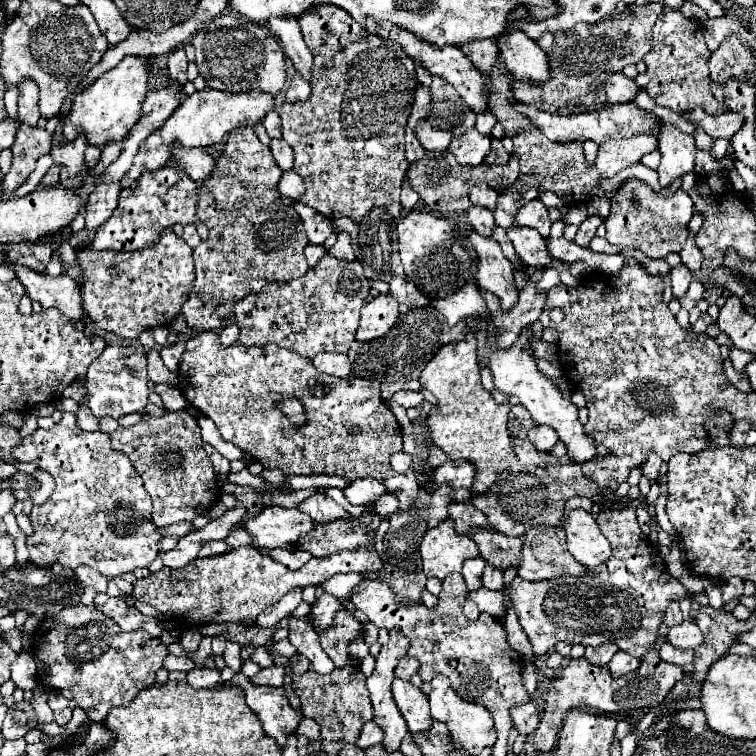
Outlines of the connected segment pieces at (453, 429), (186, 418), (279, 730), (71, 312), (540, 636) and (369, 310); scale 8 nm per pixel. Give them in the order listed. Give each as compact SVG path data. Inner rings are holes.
M468 332L462 342L442 346L422 370L420 382L422 388L436 398L436 406L432 406L426 420L432 432L432 442L442 448L448 458L468 460L476 468L472 492L486 492L500 472L516 464L516 456L506 426L510 404L496 404L490 392L482 388L474 332Z
M178 410L178 412L168 412L160 418L150 418L146 422L138 422L134 426L122 428L118 426L116 432L110 434L112 440L112 448L124 452L130 462L134 464L136 472L142 476L144 480L144 488L152 498L152 522L162 528L162 526L170 526L176 522L190 522L200 514L208 514L220 500L220 488L216 482L216 474L214 474L214 466L204 450L204 442L200 438L200 428L196 418L188 412L188 410Z
M236 674L230 682L224 686L238 686L244 690L248 706L256 712L260 718L264 732L272 736L278 746L282 748L286 744L286 738L290 732L296 732L298 728L298 712L290 706L284 688L274 686L254 686L244 674Z
M14 266L14 270L18 280L26 288L26 294L32 300L40 302L42 308L58 308L70 320L80 320L82 316L86 316L82 310L80 286L66 274L52 278L48 274L26 270L24 266Z
M630 508L620 512L601 511L596 522L612 544L612 558L600 568L600 576L596 576L594 568L588 570L586 576L560 576L542 582L514 578L510 584L510 598L504 598L504 604L508 606L508 600L514 602L520 626L530 638L536 656L550 652L556 642L566 640L594 648L612 642L620 650L644 658L656 644L668 604L688 594L686 588L668 574L662 556L640 530L636 514ZM596 586L612 588L614 592L596 592Z
M380 294L372 302L362 306L362 316L360 316L360 326L356 332L356 340L360 342L370 342L374 338L386 336L394 322L398 320L398 302L392 294Z

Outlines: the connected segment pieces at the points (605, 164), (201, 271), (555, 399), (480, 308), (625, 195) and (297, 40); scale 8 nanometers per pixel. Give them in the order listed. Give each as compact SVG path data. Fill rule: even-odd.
M652 136L608 138L598 144L598 156L594 164L602 174L606 174L606 178L612 178L630 164L640 162L640 158L646 152L652 152L654 148L656 148L656 140Z
M244 128L240 132L230 132L224 142L212 176L202 184L198 198L198 220L208 226L210 236L194 248L196 262L196 282L190 298L182 306L182 314L190 328L216 330L226 326L232 316L232 306L246 294L260 292L268 282L290 282L308 270L304 248L308 244L306 230L302 230L302 220L294 206L286 206L278 194L278 182L282 170L274 164L270 148L264 146L258 136Z
M490 326L488 330L488 340L486 340L486 348L490 352L490 360L488 360L488 368L492 372L494 378L494 388L508 394L508 396L516 396L520 400L520 404L524 404L528 408L528 412L534 416L534 420L538 424L546 424L552 426L560 440L566 444L568 448L568 456L576 462L586 462L596 454L596 444L594 440L584 432L584 426L578 420L578 408L570 402L564 400L560 390L552 384L552 380L548 380L536 364L536 356L530 344L530 336L532 336L532 326L524 326L520 336L516 338L512 348L506 348L500 352L498 344L494 342L494 326Z
M466 282L466 286L462 286L460 290L450 292L446 298L438 298L438 296L436 296L436 298L432 298L430 304L432 304L432 308L438 308L438 310L446 316L446 320L448 320L450 326L454 326L456 322L460 322L462 318L472 318L472 316L488 318L488 322L490 322L490 316L488 316L484 298L482 298L482 294L480 294L480 288L478 288L474 282Z
M638 178L624 182L626 184L612 196L612 210L604 220L606 240L620 248L642 250L650 258L664 258L670 252L680 252L688 238L686 228L692 218L692 198L684 190L678 190L672 198L662 198Z
M276 18L268 20L268 30L278 38L284 54L292 60L294 68L306 82L312 82L312 54L302 40L302 32L296 18Z

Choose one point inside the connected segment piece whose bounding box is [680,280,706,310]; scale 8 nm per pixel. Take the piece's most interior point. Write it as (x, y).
(696, 289)

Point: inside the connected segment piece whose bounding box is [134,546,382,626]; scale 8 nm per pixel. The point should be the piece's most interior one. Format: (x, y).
(236, 587)

